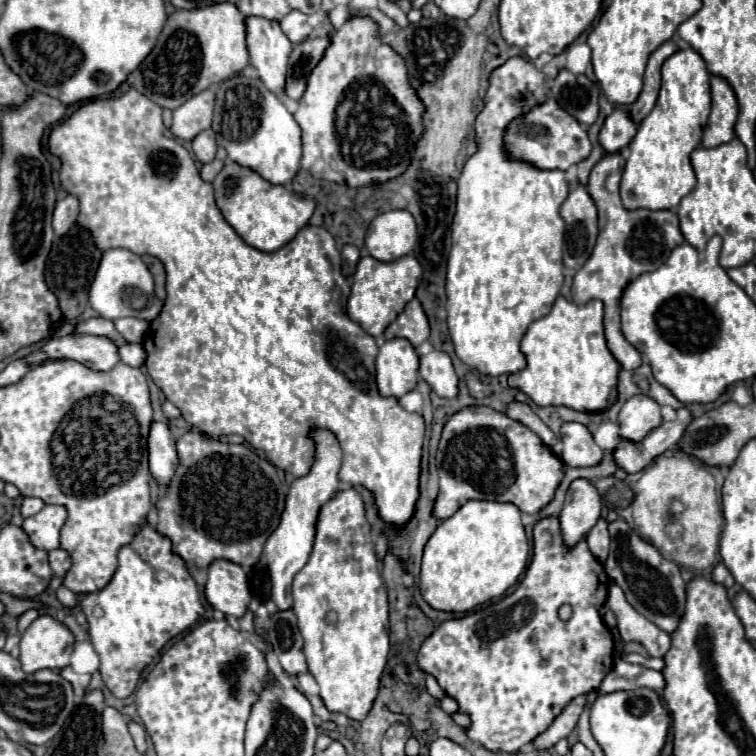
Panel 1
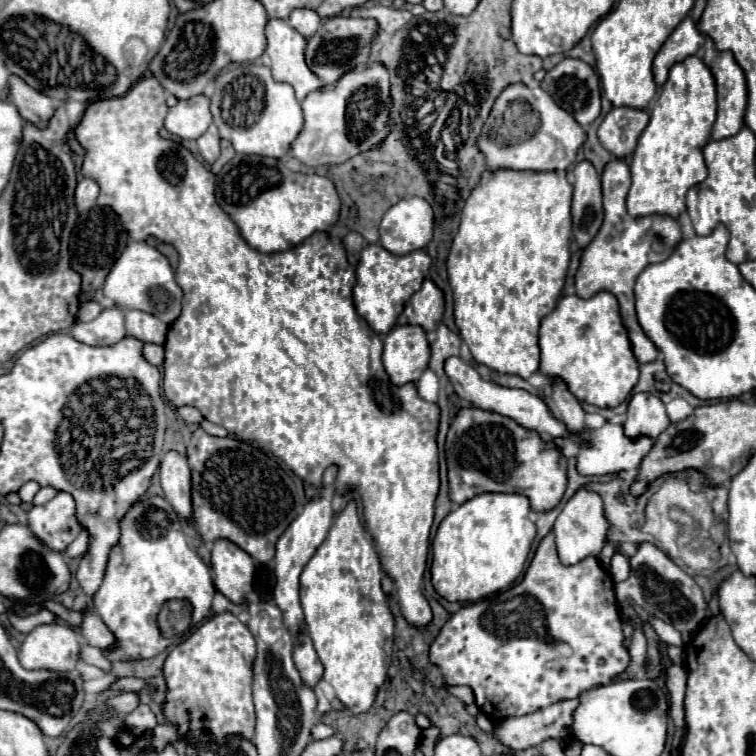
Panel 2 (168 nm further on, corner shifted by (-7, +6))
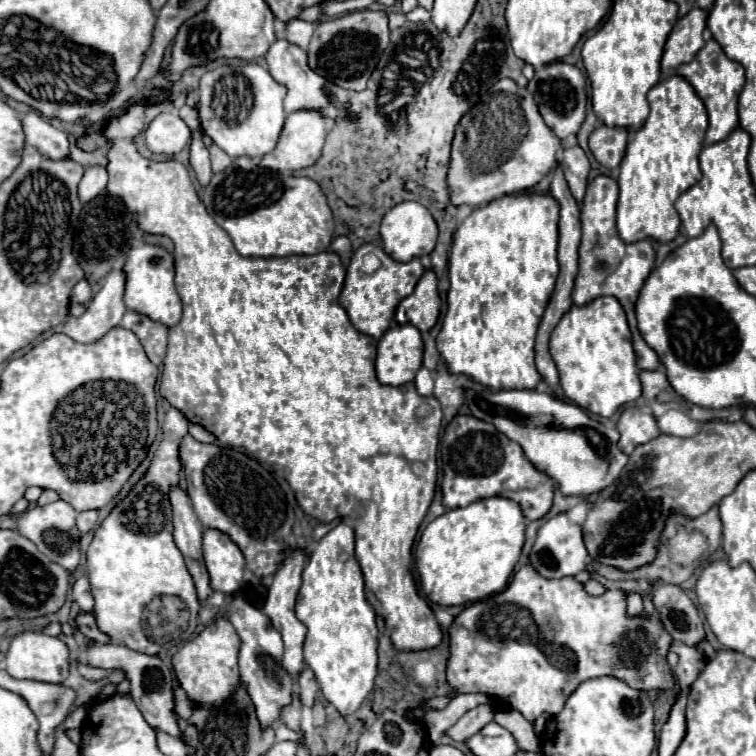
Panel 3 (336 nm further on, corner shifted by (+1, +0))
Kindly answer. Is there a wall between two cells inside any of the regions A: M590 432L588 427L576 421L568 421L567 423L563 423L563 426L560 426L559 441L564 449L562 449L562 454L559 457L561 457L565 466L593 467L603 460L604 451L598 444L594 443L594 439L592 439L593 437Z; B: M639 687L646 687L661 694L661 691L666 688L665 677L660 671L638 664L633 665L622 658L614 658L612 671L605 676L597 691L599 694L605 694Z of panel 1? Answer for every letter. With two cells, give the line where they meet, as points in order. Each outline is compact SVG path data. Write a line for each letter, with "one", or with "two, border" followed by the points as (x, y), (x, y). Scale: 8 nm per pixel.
A: one
B: one

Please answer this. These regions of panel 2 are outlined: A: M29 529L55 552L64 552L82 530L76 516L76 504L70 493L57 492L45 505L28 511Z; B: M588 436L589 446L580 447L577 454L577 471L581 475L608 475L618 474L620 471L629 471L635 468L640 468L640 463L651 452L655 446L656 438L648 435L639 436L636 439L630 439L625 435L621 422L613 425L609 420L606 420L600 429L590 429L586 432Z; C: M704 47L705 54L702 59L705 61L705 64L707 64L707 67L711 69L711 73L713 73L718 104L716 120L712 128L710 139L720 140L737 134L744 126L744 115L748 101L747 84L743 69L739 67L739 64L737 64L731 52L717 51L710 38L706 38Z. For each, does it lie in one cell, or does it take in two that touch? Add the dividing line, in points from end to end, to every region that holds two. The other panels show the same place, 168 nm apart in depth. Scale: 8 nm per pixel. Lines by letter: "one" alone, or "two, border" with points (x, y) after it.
A: one
B: one
C: one

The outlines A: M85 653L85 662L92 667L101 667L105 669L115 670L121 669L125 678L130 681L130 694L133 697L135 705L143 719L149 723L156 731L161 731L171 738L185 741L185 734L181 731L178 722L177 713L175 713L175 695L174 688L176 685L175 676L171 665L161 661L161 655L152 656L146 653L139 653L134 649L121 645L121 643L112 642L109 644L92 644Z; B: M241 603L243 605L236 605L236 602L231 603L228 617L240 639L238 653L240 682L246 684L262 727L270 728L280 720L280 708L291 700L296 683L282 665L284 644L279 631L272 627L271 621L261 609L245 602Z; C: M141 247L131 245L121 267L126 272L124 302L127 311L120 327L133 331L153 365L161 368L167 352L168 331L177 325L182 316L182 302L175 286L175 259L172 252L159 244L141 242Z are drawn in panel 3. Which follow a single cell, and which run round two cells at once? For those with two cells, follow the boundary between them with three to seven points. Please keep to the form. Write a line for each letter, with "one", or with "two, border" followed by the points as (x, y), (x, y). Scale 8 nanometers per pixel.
A: one
B: one
C: two, border (127, 310), (137, 310), (154, 320), (163, 322), (169, 327)

